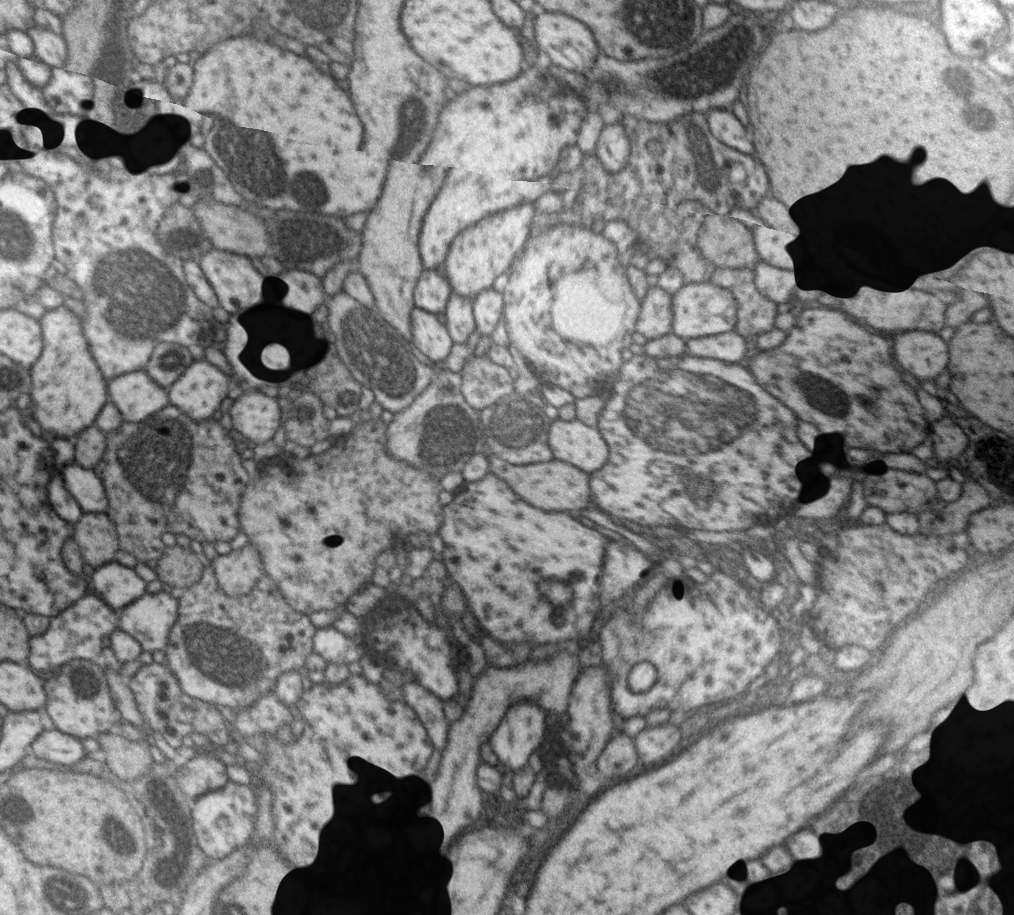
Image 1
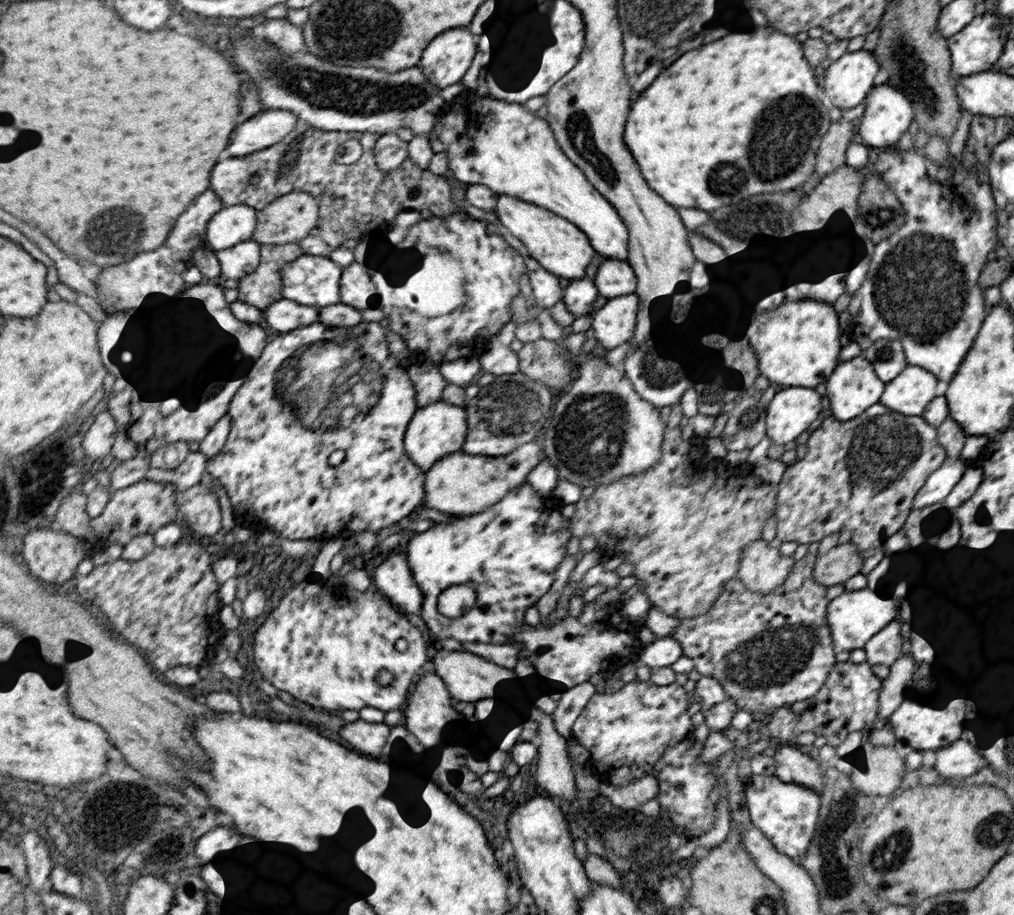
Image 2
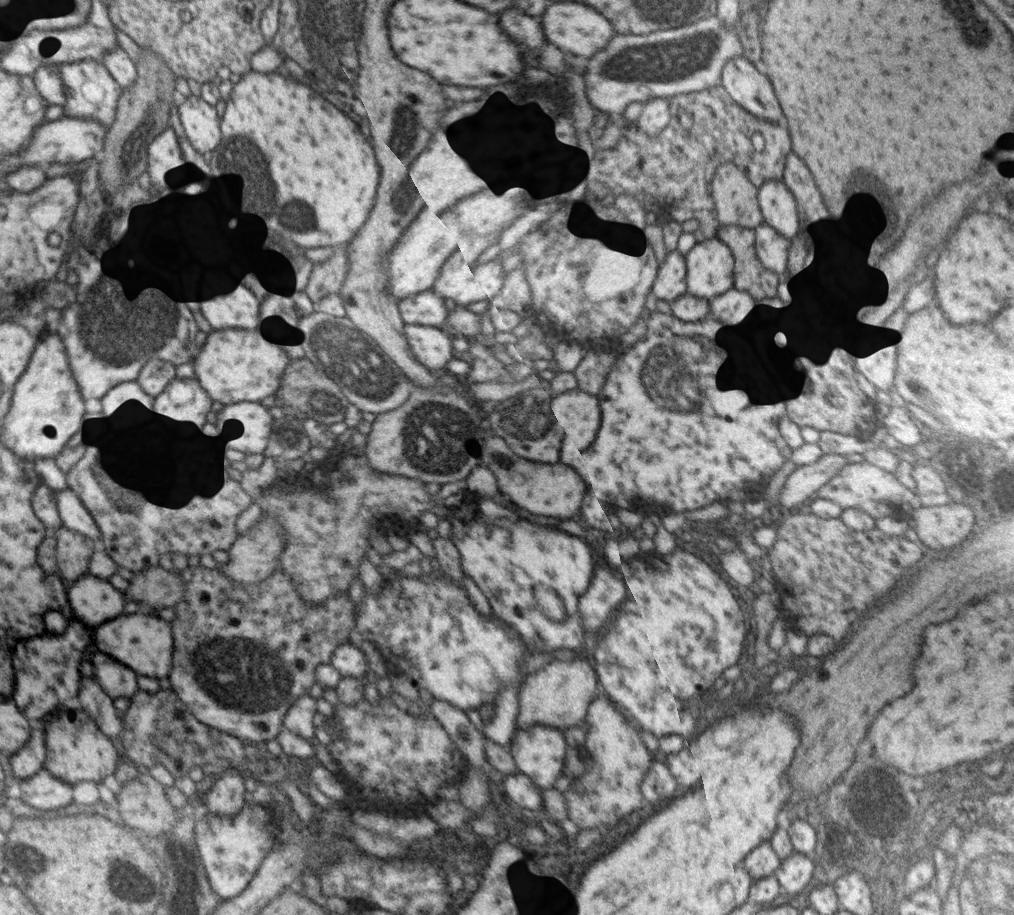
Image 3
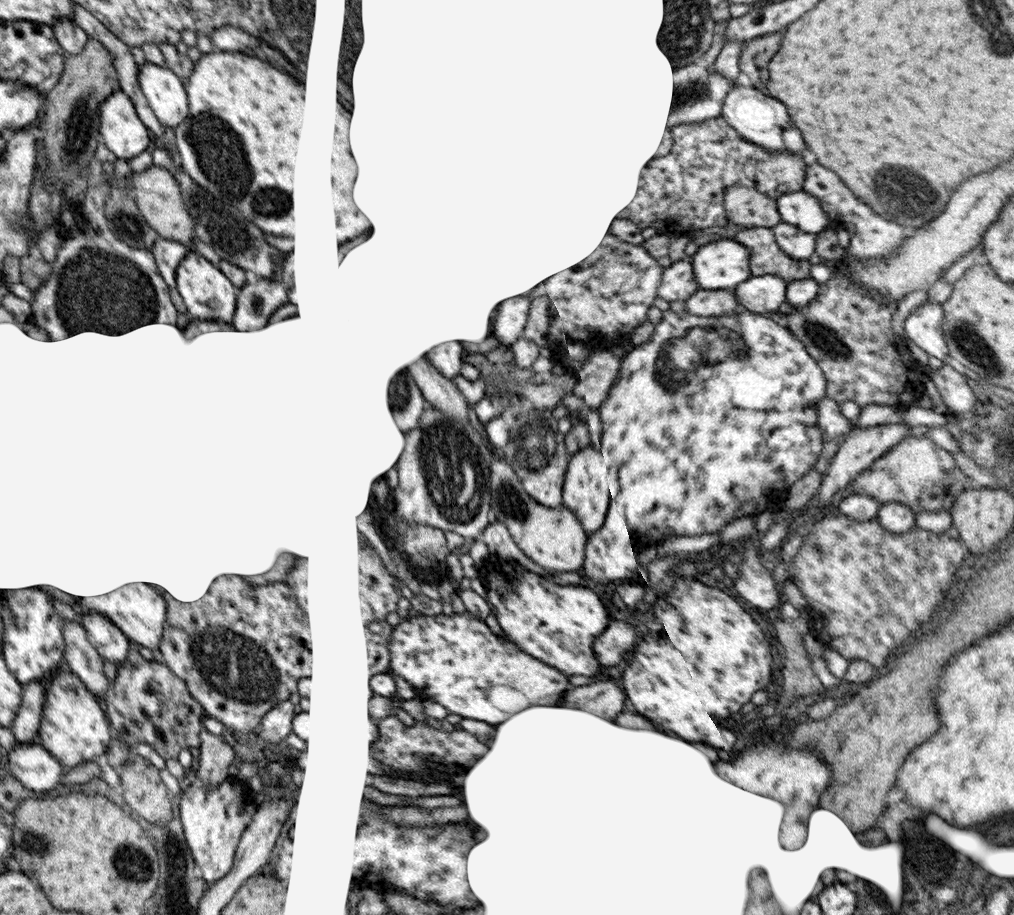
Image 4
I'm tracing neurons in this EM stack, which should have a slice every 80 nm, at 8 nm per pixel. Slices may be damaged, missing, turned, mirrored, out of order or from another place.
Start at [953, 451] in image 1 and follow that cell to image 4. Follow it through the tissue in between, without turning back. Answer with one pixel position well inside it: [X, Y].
[957, 397]

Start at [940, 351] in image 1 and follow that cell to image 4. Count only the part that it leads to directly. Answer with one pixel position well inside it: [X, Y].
[925, 326]

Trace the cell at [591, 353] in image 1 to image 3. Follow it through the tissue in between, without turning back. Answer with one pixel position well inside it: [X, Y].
[594, 278]

